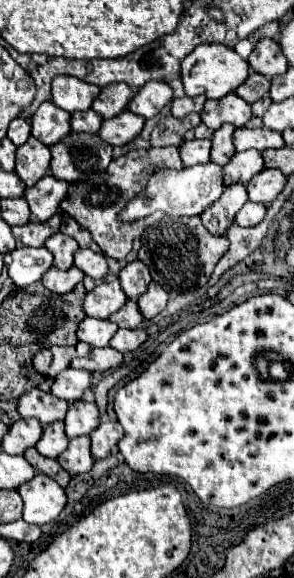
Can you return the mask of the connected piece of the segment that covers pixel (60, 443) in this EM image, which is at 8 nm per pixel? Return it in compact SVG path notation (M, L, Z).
M62 421L58 423L50 423L44 427L44 433L36 445L38 453L44 455L44 457L58 457L62 451L66 451L68 447L68 437L64 433L64 427L62 427Z

